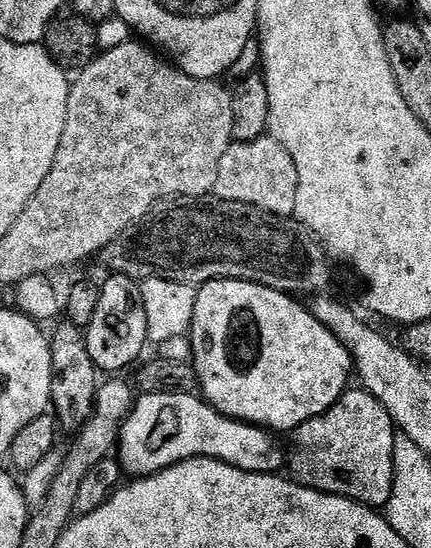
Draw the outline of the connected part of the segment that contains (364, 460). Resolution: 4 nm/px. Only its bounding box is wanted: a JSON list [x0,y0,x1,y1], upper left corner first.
[292,387,395,507]

